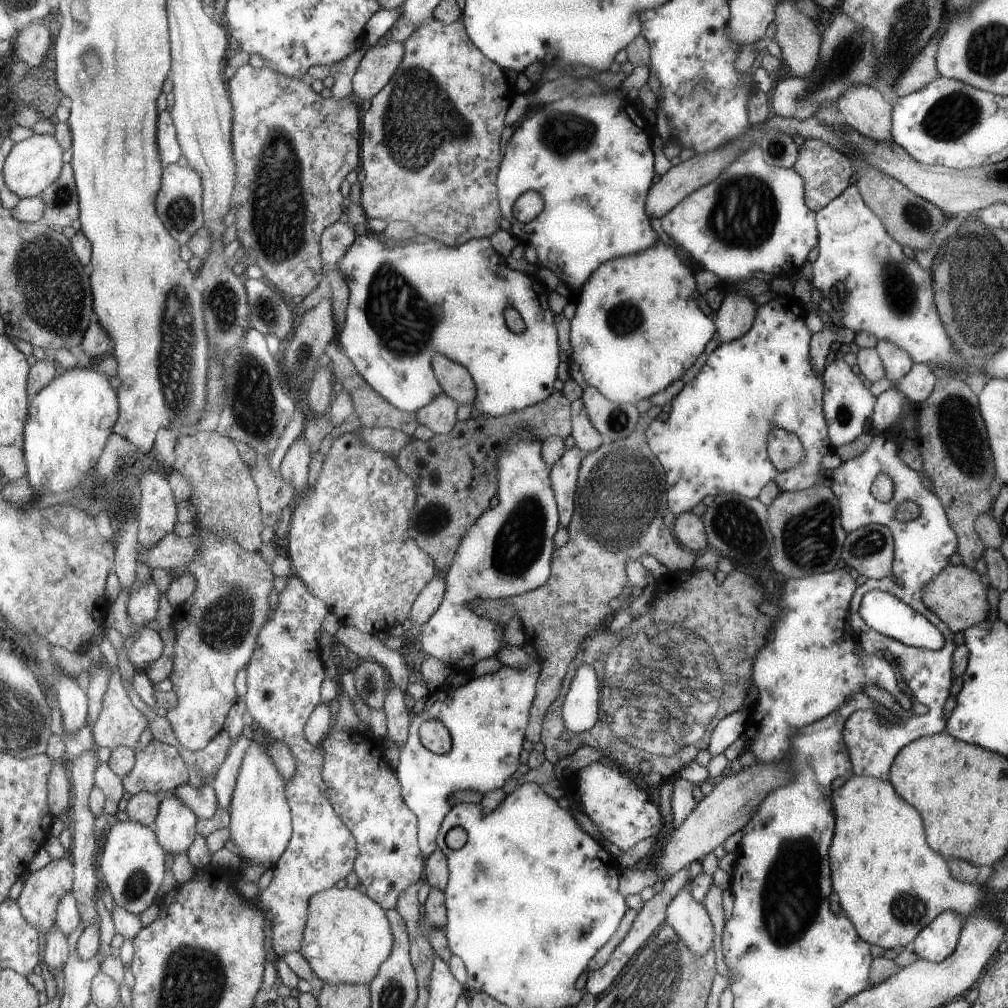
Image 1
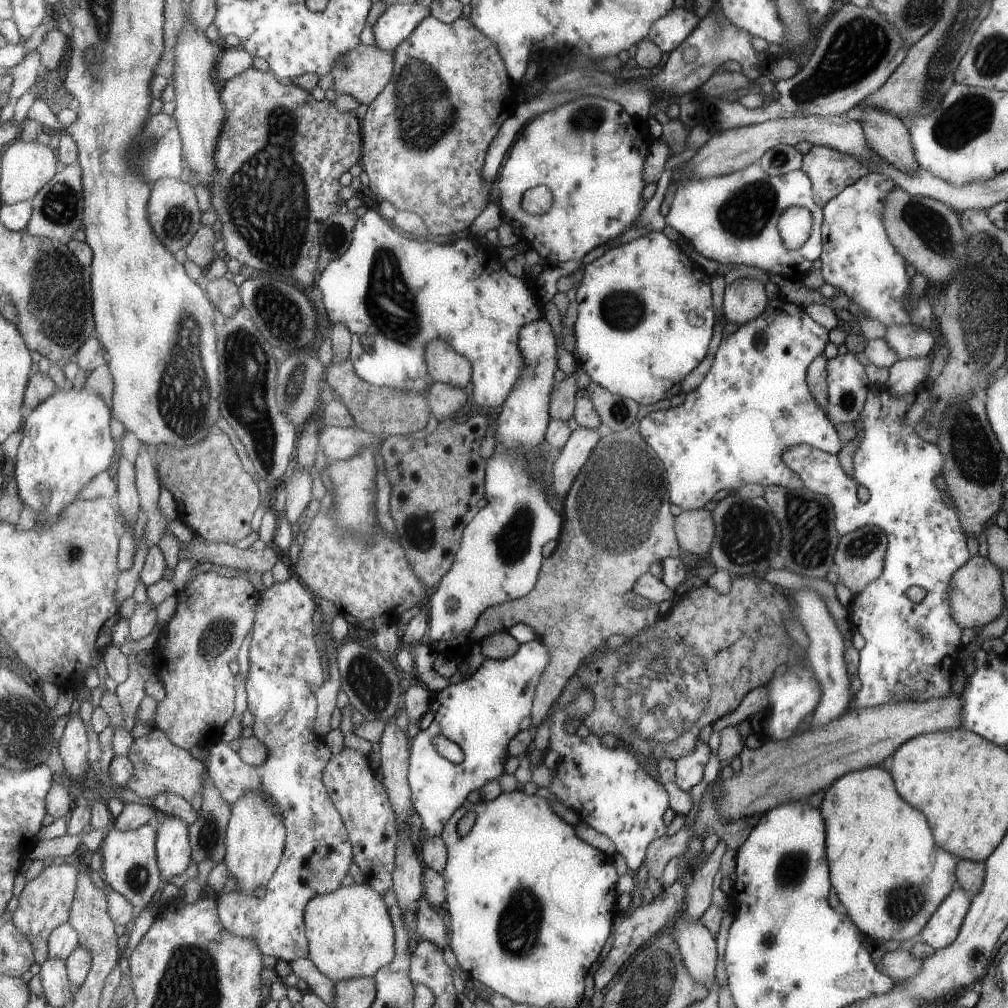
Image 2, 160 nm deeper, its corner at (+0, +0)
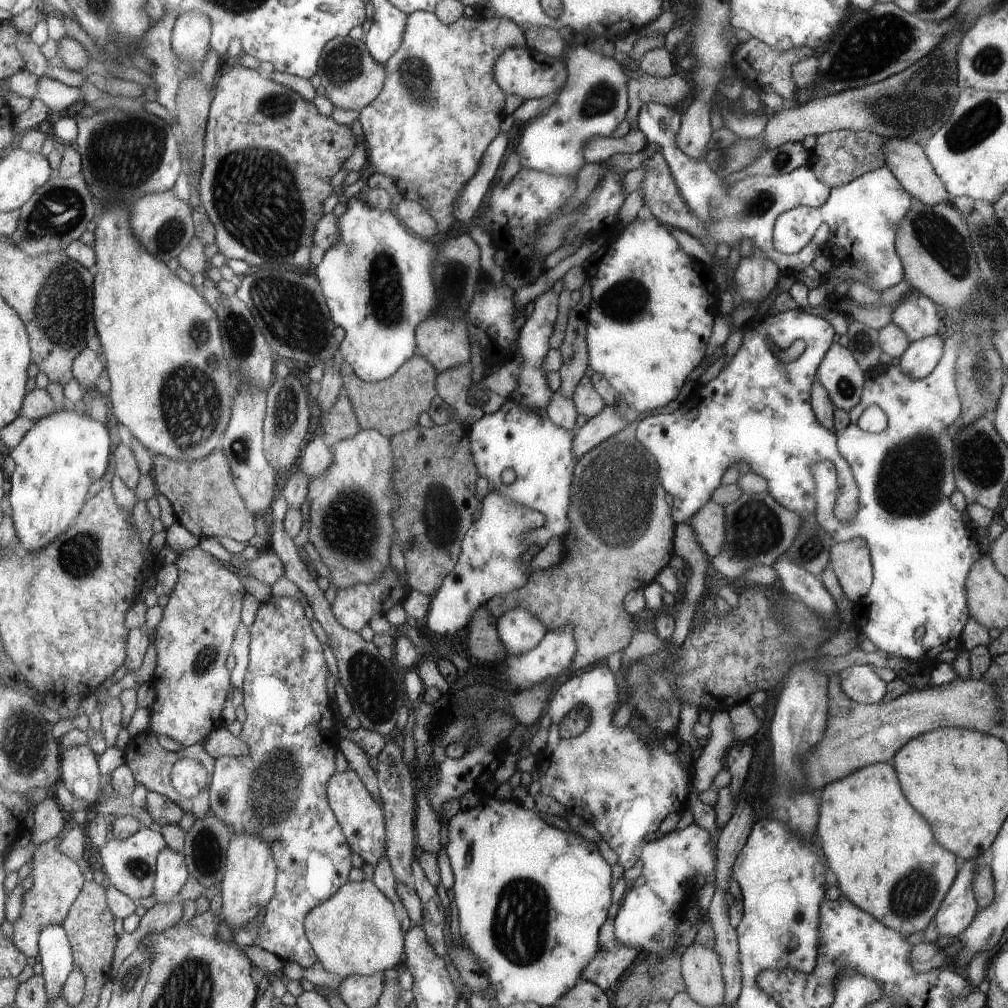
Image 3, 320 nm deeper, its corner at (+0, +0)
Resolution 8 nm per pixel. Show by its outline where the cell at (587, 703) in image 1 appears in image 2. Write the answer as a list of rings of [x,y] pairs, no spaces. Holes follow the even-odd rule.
[[[585,686],[577,691],[577,697],[569,708],[554,710],[545,719],[549,722],[550,732],[546,751],[557,756],[546,789],[581,816],[587,826],[605,834],[613,842],[616,852],[625,859],[627,870],[633,872],[646,856],[647,845],[665,834],[663,812],[667,810],[667,792],[660,781],[653,780],[659,778],[659,774],[657,762],[650,754],[635,752],[639,754],[639,762],[643,762],[641,768],[635,756],[629,752],[629,746],[627,750],[619,748],[618,744],[607,748],[593,733],[583,738],[565,736],[562,724],[567,716],[582,719],[591,709],[592,692],[589,686]]]

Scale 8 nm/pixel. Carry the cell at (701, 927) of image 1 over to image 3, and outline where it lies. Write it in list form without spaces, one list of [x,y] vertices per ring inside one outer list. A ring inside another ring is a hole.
[[[693,942],[686,946],[686,950],[680,958],[682,979],[686,985],[684,991],[689,995],[689,998],[704,1007],[721,1006],[725,996],[725,986],[722,981],[721,962],[718,954],[711,948],[696,945]]]

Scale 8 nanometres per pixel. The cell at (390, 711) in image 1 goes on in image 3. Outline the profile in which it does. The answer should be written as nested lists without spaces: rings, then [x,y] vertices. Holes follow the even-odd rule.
[[[393,737],[387,738],[381,752],[376,756],[375,774],[385,816],[385,856],[389,861],[396,882],[410,884],[411,863],[413,859],[417,858],[418,852],[416,840],[413,840],[415,790],[413,790],[411,774],[401,759],[401,753],[402,749],[397,746]]]

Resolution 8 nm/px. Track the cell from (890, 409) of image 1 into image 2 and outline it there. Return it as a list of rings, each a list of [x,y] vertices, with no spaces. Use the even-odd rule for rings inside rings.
[[[929,355],[915,358],[897,359],[889,368],[889,376],[884,382],[893,396],[901,396],[912,391],[915,386],[925,380],[931,367]]]

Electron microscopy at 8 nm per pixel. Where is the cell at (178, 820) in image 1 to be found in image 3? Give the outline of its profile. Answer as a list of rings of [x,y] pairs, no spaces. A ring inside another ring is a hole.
[[[165,846],[158,854],[154,870],[153,898],[156,903],[169,903],[177,899],[179,888],[187,880],[188,872],[184,854],[176,853]]]

